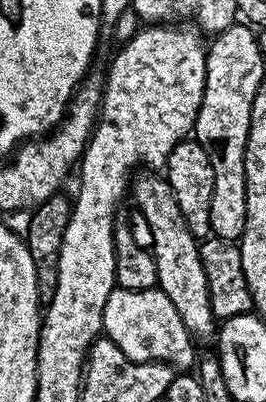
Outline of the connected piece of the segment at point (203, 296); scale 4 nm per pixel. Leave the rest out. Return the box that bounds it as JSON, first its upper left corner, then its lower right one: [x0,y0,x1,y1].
[129,172,217,340]

